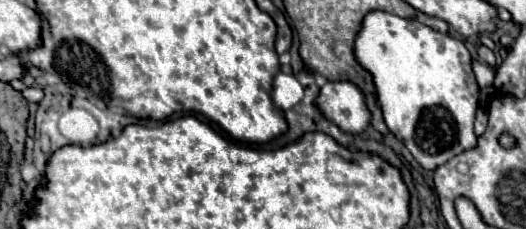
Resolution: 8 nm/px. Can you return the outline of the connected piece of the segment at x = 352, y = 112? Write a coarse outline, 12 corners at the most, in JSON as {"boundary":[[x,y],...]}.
{"boundary":[[328,81],[322,113],[348,133],[364,133],[370,111],[350,81]]}

